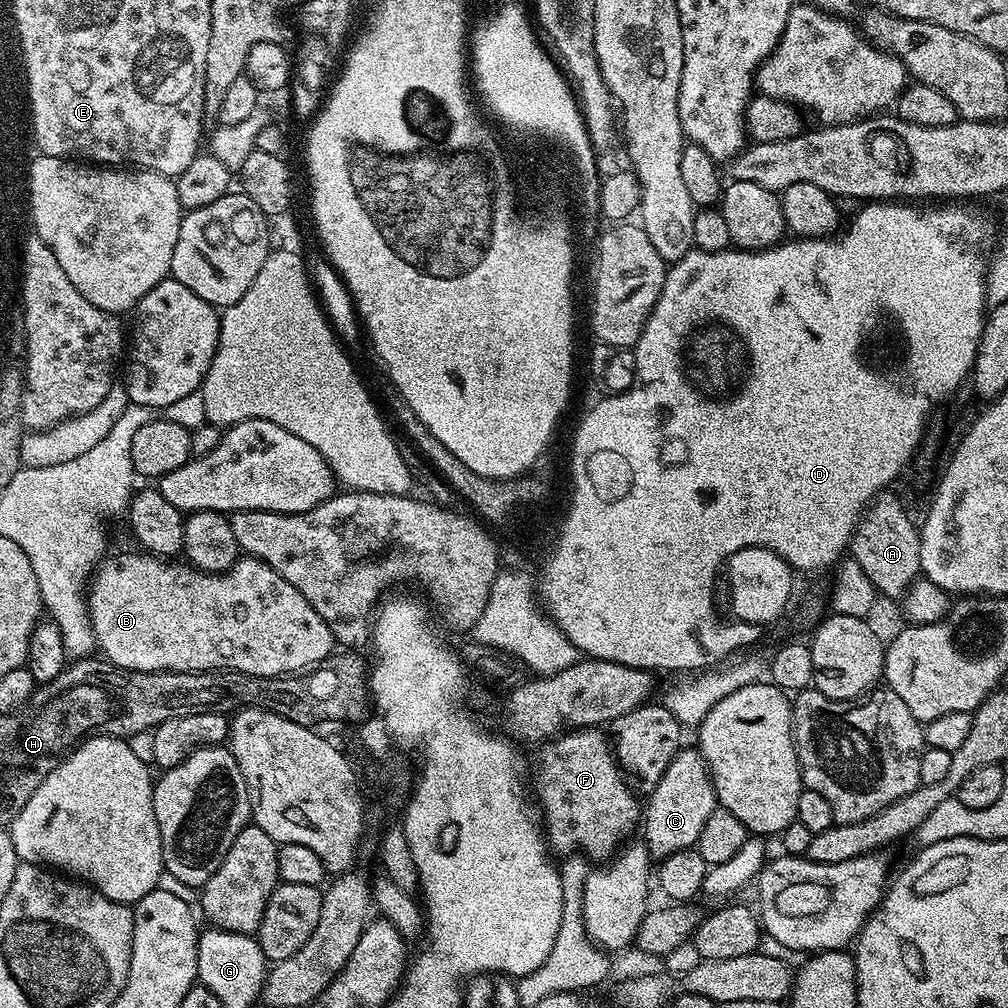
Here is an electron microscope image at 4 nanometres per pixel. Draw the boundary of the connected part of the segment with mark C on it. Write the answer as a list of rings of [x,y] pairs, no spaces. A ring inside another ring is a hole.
[[[681,747],[651,792],[652,797],[648,804],[646,800],[642,812],[642,843],[647,848],[649,857],[663,858],[683,848],[693,847],[698,834],[702,834],[702,826],[706,826],[706,818],[710,818],[718,806],[708,766],[700,757],[699,751],[695,747]]]

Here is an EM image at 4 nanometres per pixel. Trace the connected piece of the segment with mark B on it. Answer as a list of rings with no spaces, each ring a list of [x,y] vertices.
[[[156,554],[140,555],[144,556],[109,555],[95,569],[90,580],[90,591],[86,596],[86,611],[88,619],[92,621],[92,633],[96,636],[99,651],[103,653],[108,663],[115,667],[127,669],[128,672],[215,673],[217,670],[223,670],[225,673],[240,672],[242,675],[252,676],[287,676],[292,673],[303,673],[313,666],[323,665],[328,657],[333,655],[332,631],[328,629],[326,622],[318,614],[318,610],[314,610],[314,606],[310,606],[310,602],[306,602],[306,598],[302,598],[302,594],[298,594],[298,590],[294,590],[294,586],[290,586],[290,582],[286,582],[286,578],[282,578],[282,574],[278,574],[278,570],[274,570],[266,562],[257,560],[254,556],[245,555],[243,558],[237,559],[229,570],[219,573],[200,571],[188,562],[182,562],[182,564],[176,564],[180,562],[165,562]]]

